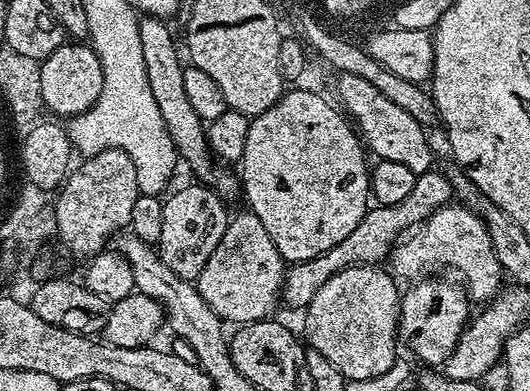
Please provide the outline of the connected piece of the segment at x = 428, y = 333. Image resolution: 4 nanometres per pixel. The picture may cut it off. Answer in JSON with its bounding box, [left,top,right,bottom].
[398,277,469,368]

